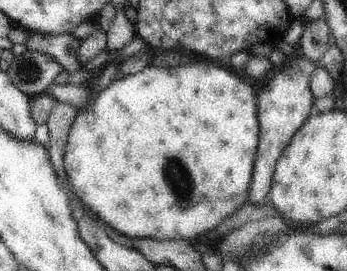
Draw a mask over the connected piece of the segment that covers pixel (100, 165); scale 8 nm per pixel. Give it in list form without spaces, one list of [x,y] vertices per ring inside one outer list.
[[[200,61],[192,67],[180,67],[172,75],[172,79],[170,79],[170,69],[156,69],[154,66],[148,66],[136,74],[123,76],[120,80],[113,80],[97,95],[94,103],[79,112],[70,128],[63,157],[69,181],[66,191],[72,191],[86,207],[94,212],[96,217],[127,238],[146,238],[160,241],[184,240],[192,243],[208,232],[215,231],[226,217],[232,216],[236,210],[244,205],[249,194],[260,133],[257,116],[259,99],[256,90],[254,91],[252,88],[250,83],[244,83],[240,77],[236,77],[228,69],[214,67],[210,61],[208,63]]]

